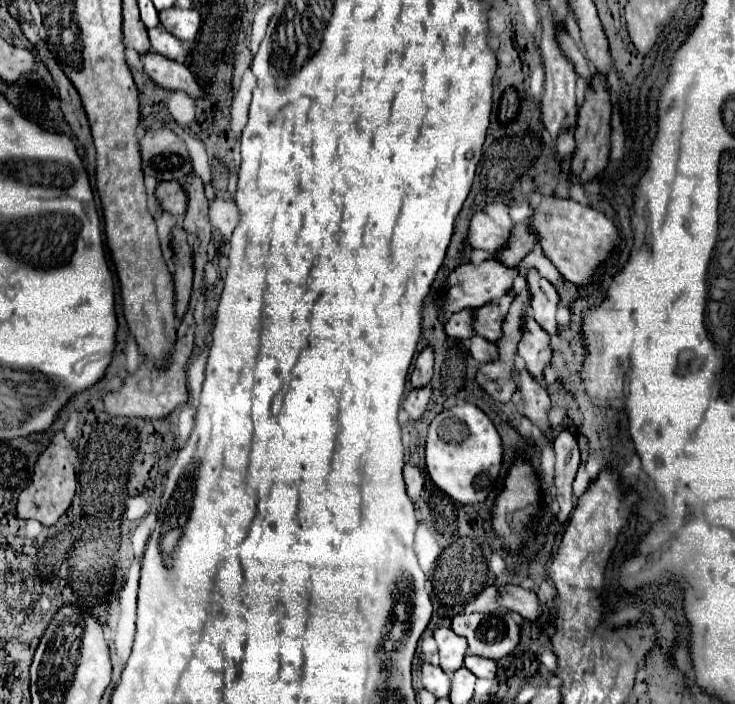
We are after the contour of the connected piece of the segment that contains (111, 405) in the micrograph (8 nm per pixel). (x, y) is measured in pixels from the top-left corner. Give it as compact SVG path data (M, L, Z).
M196 299L190 301L190 309L184 315L182 325L178 327L178 341L176 341L176 347L172 351L172 365L168 365L168 369L164 369L164 373L160 373L158 369L152 369L148 365L142 365L136 373L128 375L124 379L124 385L118 391L108 393L104 397L104 407L110 415L158 421L158 419L166 419L178 407L186 405L186 401L188 401L186 365L188 365L188 359L192 355L192 345L194 345L194 333L192 333L194 331L194 317L190 317L190 313L194 313L194 305L196 305Z

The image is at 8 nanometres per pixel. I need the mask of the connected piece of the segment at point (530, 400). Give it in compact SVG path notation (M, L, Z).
M514 371L514 375L518 377L518 389L522 393L522 401L524 401L524 417L528 417L544 435L546 445L552 445L552 427L548 421L548 411L550 411L550 397L546 393L546 389L526 371Z

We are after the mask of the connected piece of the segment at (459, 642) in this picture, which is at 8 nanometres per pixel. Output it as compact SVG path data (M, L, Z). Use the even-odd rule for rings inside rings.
M438 627L434 631L434 639L440 649L440 667L452 675L456 669L462 667L468 643L464 637L456 635L450 627Z

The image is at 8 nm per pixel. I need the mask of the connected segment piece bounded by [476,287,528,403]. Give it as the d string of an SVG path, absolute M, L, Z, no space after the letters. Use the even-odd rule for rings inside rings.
M528 287L518 291L516 301L504 319L502 335L496 341L498 357L490 363L482 363L476 373L476 383L496 401L510 401L516 391L516 383L512 381L512 365L516 355L516 341L520 341L520 317L528 309Z

